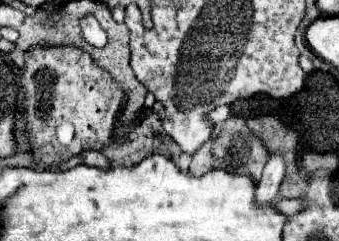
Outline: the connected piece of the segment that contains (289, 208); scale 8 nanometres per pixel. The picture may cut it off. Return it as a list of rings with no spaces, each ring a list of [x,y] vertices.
[[[280,198],[280,200],[276,202],[276,210],[282,212],[282,214],[286,214],[286,216],[292,216],[294,212],[302,210],[302,206],[298,206],[298,198],[296,198],[296,200],[286,200],[286,198],[282,200],[282,198]]]

